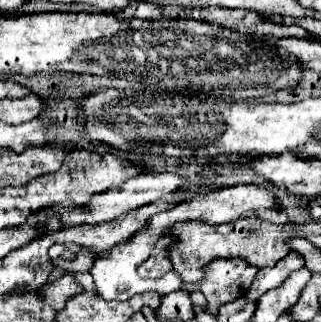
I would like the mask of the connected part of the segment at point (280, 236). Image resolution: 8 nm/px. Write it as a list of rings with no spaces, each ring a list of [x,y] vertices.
[[[246,217],[246,219],[236,219],[224,225],[210,225],[202,221],[192,221],[192,223],[180,223],[176,225],[174,233],[174,245],[170,247],[170,261],[174,269],[180,273],[180,277],[188,281],[200,281],[204,275],[204,265],[212,257],[244,257],[250,265],[264,269],[276,265],[284,255],[290,253],[286,239],[296,237],[296,227],[294,225],[276,225],[262,221],[258,217]]]

